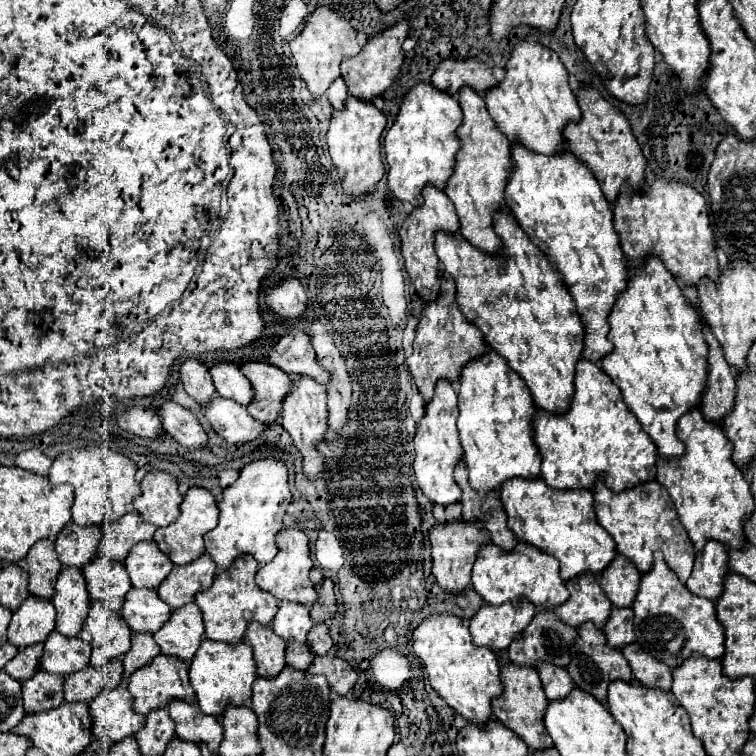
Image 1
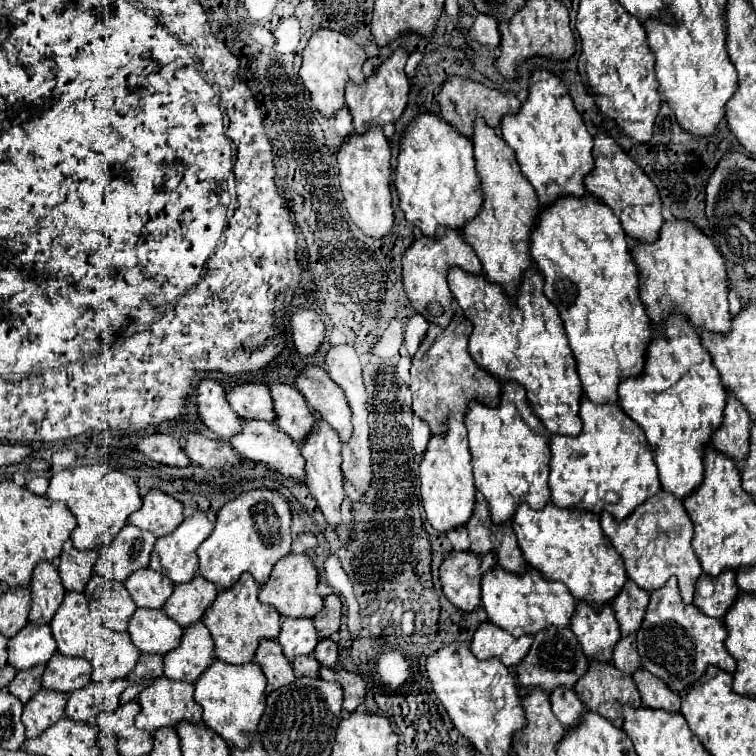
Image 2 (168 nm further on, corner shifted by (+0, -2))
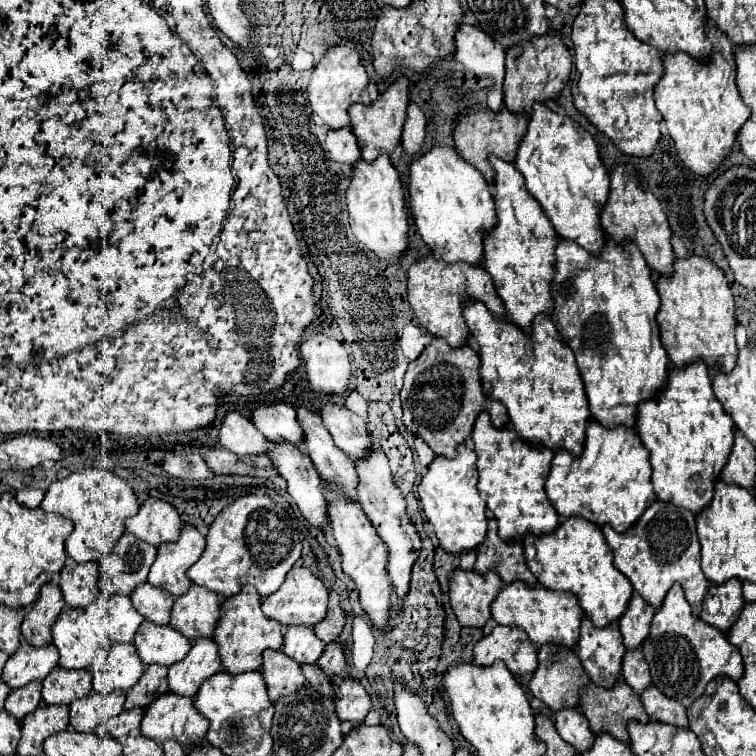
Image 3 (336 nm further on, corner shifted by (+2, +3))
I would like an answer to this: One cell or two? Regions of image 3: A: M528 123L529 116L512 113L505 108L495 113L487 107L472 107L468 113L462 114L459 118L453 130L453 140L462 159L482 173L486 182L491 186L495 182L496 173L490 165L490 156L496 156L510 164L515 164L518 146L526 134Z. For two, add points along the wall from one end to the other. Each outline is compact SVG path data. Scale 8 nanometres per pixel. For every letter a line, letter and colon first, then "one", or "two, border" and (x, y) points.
A: one

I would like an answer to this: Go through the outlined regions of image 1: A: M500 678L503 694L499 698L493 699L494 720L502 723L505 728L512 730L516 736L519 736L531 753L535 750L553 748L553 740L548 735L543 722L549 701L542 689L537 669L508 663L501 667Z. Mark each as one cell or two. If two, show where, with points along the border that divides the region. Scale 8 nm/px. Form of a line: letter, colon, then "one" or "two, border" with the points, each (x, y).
A: one

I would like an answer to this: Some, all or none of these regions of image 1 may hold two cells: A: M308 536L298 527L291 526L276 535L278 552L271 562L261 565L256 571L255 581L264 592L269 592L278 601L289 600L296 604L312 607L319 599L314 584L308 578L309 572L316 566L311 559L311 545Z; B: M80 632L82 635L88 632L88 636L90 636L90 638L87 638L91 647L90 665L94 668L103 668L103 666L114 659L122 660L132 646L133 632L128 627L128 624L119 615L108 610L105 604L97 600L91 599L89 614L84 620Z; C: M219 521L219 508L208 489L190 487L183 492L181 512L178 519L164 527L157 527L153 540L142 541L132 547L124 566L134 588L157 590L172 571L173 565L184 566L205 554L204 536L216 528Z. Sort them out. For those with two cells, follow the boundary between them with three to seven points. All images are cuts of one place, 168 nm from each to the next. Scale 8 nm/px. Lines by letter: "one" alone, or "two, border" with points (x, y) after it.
A: one
B: one
C: two, border (153, 539), (156, 546), (173, 564)

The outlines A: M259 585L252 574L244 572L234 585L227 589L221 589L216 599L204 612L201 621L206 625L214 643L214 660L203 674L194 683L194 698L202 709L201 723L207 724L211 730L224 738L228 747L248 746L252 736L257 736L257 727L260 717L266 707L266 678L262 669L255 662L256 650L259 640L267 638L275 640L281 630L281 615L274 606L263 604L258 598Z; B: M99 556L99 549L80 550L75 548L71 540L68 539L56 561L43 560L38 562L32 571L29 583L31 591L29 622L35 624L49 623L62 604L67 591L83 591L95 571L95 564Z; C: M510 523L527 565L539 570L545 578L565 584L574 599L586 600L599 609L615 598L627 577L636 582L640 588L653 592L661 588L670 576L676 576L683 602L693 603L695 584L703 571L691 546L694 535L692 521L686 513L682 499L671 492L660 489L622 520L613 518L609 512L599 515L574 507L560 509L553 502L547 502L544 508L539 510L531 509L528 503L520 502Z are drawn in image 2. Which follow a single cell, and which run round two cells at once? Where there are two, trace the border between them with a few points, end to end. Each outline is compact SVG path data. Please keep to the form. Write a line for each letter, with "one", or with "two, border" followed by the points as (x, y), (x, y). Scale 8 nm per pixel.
A: two, border (215, 657), (234, 664), (253, 660)
B: two, border (56, 561), (55, 564), (62, 586), (67, 590)
C: two, border (601, 515), (599, 518), (601, 530), (619, 553), (627, 576)

